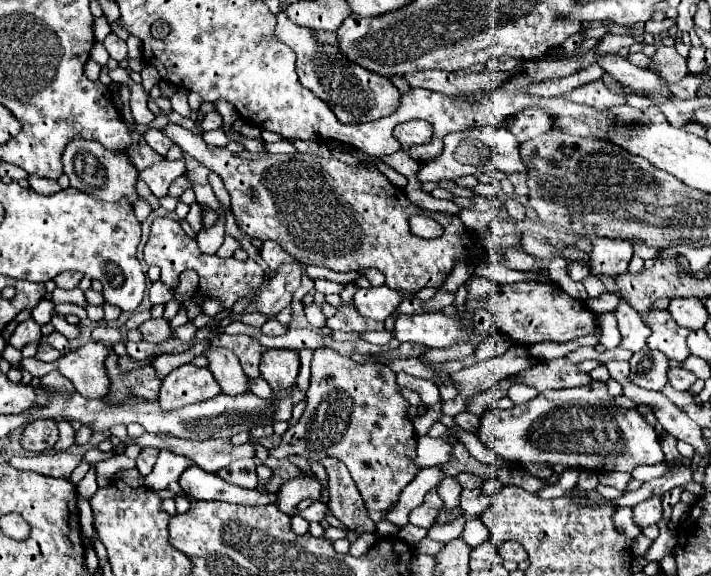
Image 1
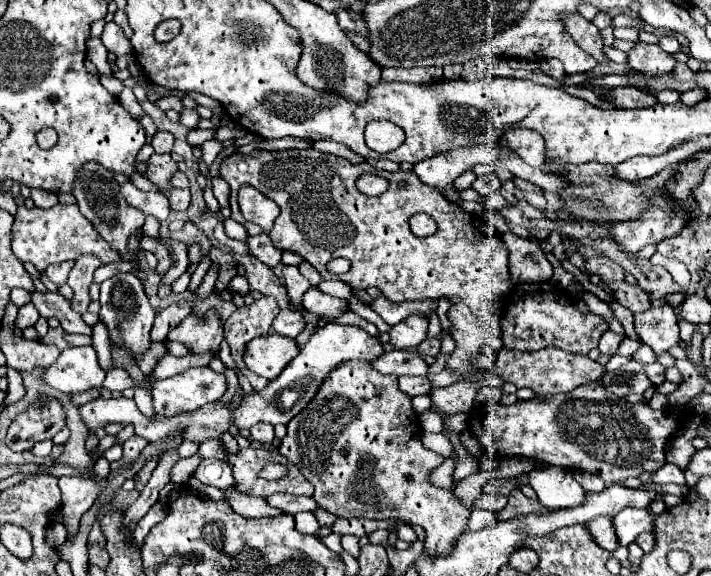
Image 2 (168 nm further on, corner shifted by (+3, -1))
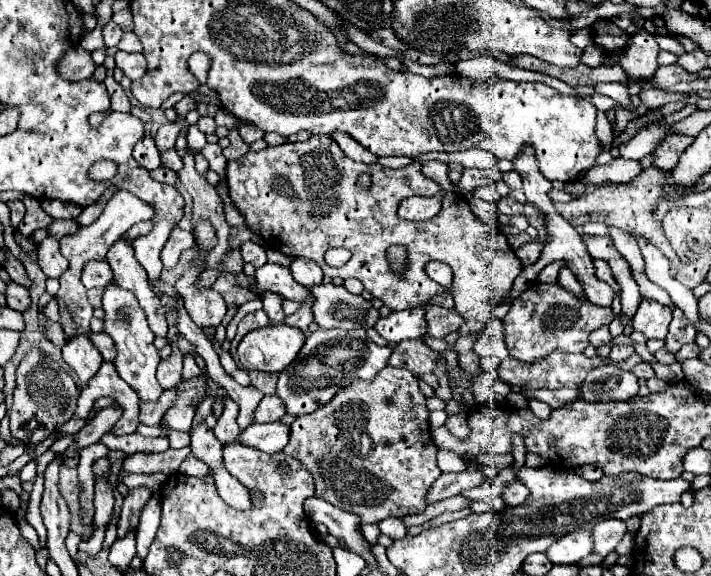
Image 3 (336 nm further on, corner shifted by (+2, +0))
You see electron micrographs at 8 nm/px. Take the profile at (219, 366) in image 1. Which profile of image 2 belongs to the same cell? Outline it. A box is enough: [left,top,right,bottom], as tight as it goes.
[169,310,223,356]

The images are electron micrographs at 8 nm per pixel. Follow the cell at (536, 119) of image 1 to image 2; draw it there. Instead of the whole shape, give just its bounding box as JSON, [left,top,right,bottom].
[505,128,545,168]

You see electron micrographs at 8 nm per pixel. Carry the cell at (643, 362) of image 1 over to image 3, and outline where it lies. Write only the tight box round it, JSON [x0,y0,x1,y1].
[580,365,638,403]

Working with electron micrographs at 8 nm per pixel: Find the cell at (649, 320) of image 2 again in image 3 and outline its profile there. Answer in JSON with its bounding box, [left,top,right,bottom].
[632,299,672,339]

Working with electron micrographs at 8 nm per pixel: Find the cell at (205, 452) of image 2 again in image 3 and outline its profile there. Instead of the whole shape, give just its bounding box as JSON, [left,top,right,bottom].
[238,421,290,453]

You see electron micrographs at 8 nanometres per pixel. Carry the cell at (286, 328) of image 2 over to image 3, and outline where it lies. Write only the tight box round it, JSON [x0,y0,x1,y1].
[284,293,314,331]

